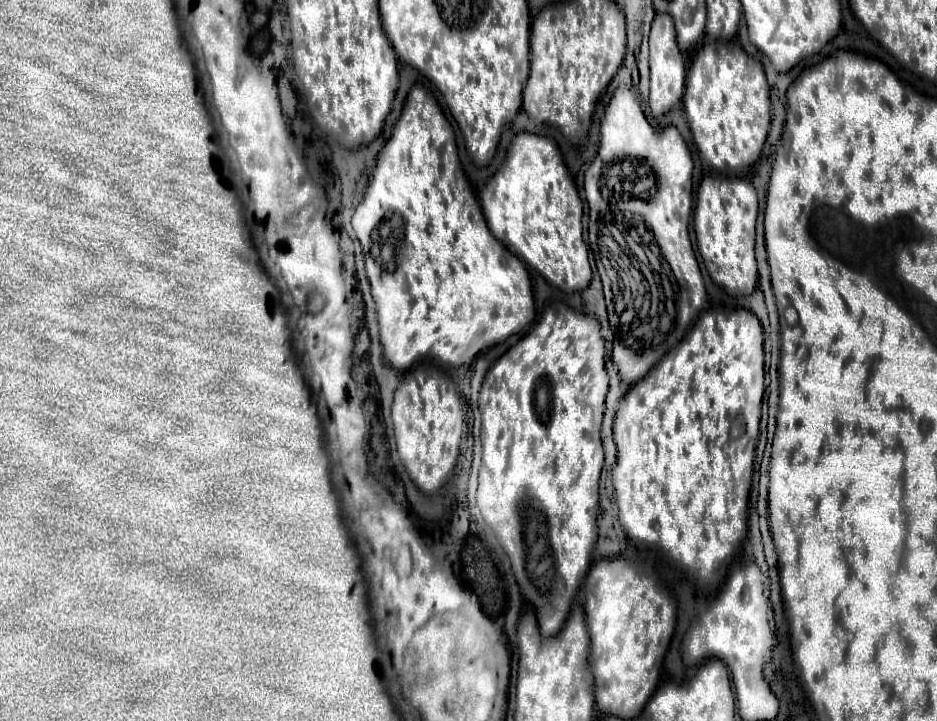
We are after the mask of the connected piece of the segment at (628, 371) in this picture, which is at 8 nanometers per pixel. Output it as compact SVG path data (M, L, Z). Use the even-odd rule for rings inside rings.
M618 87L600 121L600 147L586 171L584 193L590 209L588 241L604 285L612 329L620 325L620 315L614 311L612 283L630 283L632 299L636 299L640 327L630 327L630 343L638 337L636 345L626 345L622 339L616 339L612 349L612 361L620 377L630 385L642 379L674 345L678 345L678 341L682 341L686 329L706 301L704 279L688 235L688 221L693 211L693 167L690 149L680 131L676 127L656 131L648 123L632 91L628 87ZM640 219L652 237L642 237L638 233L636 221L640 223Z

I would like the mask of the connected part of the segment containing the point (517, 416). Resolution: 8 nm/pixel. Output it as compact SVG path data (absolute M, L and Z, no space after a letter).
M552 302L544 307L540 319L536 321L534 329L526 333L516 345L512 345L502 357L498 357L492 367L486 373L482 391L480 391L480 413L482 413L482 465L478 473L478 507L482 513L484 523L494 531L496 539L500 541L502 549L506 551L512 571L516 575L516 581L522 589L522 595L528 599L528 603L538 613L540 633L544 637L554 637L562 623L566 621L570 613L572 599L580 587L580 581L584 579L588 567L592 549L596 543L596 515L598 515L598 481L600 471L604 465L604 451L600 441L600 427L602 427L604 415L604 397L608 391L608 373L606 373L606 337L602 335L602 325L596 317L574 311L562 302Z

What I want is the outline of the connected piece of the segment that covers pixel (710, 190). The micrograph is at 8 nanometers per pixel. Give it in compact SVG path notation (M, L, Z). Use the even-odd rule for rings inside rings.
M708 175L702 179L694 209L694 229L698 237L698 249L702 253L710 277L718 285L722 285L730 295L750 295L758 285L758 269L754 253L756 215L758 215L756 189L750 181L720 175Z

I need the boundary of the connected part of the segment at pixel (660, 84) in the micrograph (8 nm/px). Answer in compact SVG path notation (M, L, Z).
M656 13L650 31L650 109L654 117L662 117L674 105L680 103L684 93L684 81L686 81L686 63L676 41L674 19L668 13Z

